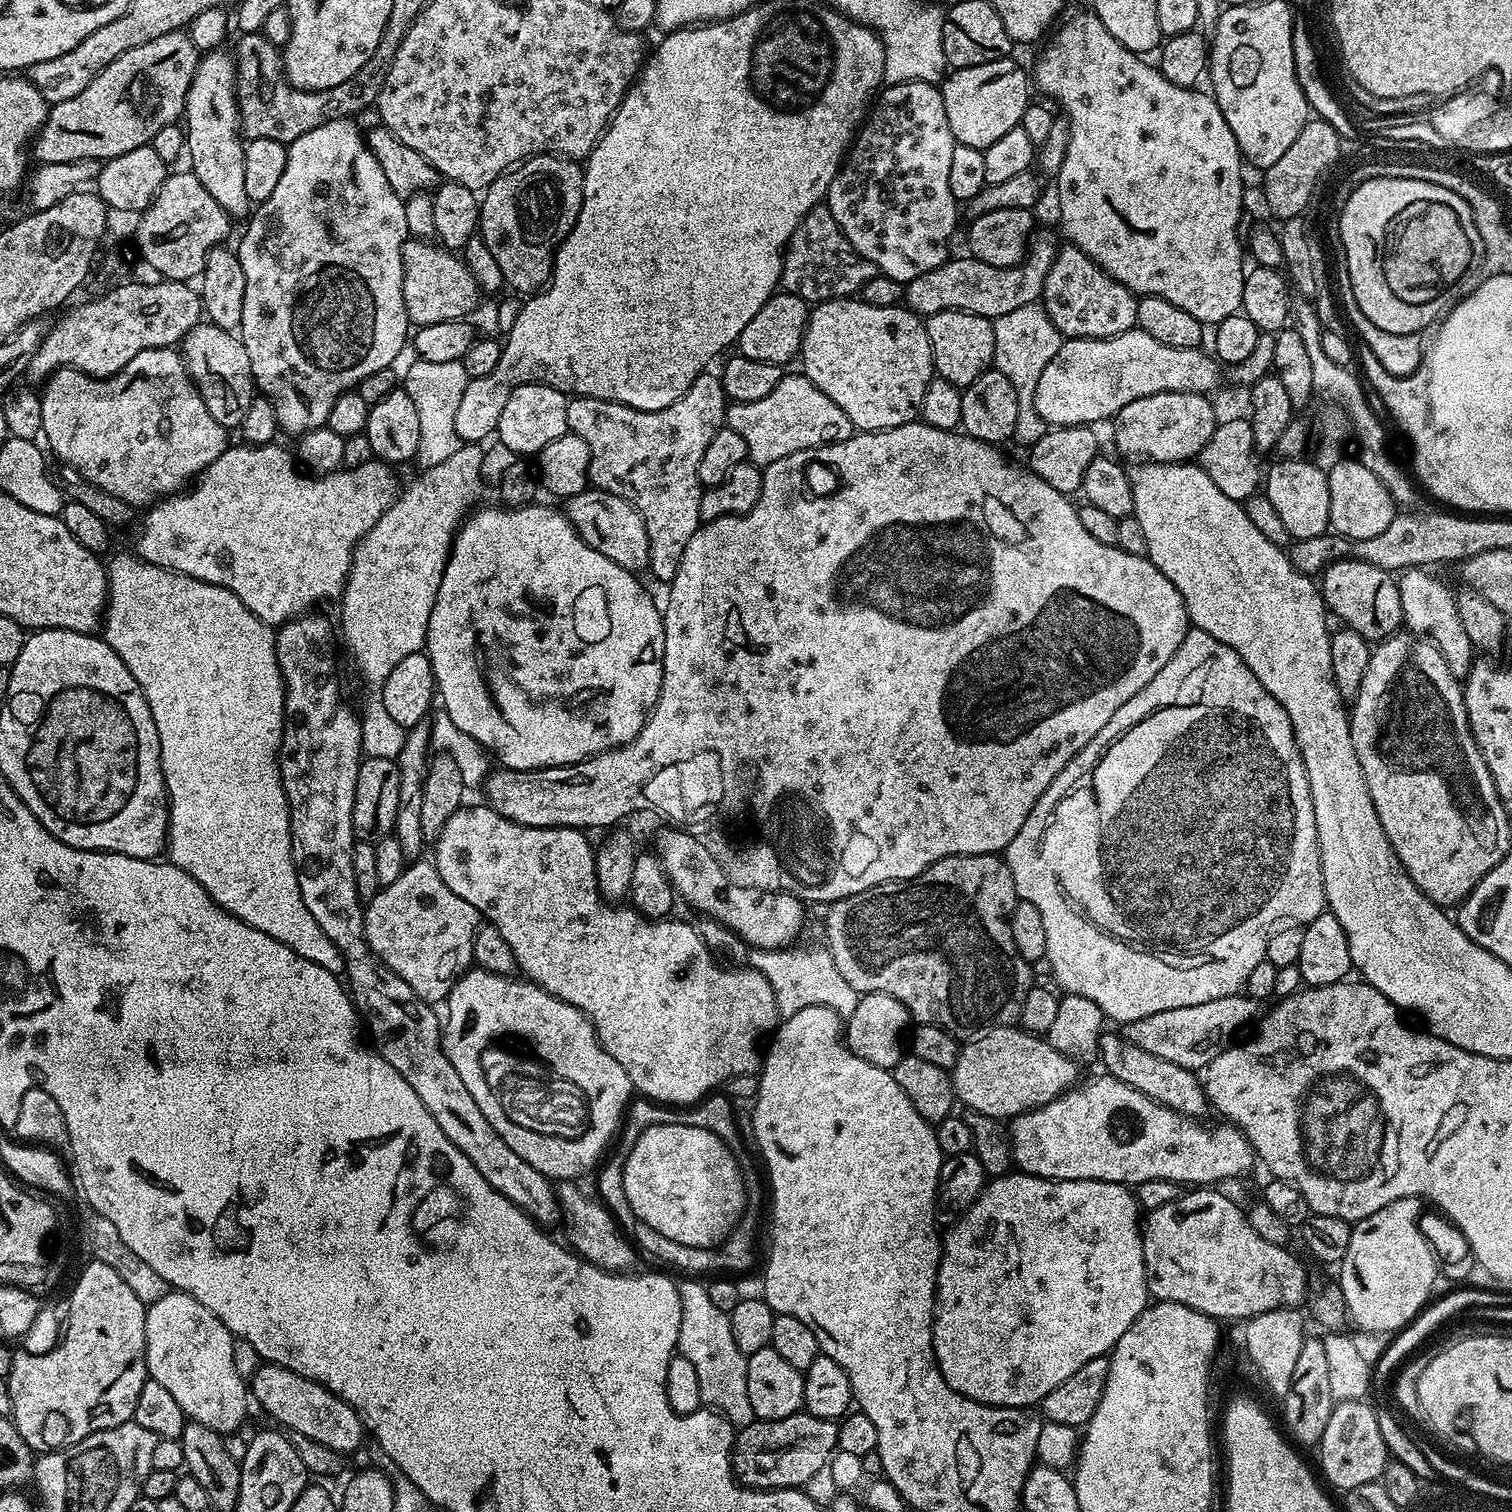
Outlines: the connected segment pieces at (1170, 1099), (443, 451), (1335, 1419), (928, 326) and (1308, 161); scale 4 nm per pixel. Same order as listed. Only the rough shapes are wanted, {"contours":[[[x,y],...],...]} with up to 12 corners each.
{"contours":[[[1100,1038],[1103,1071],[1183,1116],[1210,1112],[1201,1077],[1134,1046]],[[411,361],[421,471],[460,445],[454,414],[470,377],[461,361]],[[1341,1400],[1318,1445],[1323,1479],[1359,1490],[1390,1457],[1377,1409]],[[942,310],[924,320],[935,375],[968,388],[993,367],[989,317]],[[1309,119],[1265,169],[1264,198],[1297,219],[1341,157],[1339,131]]]}

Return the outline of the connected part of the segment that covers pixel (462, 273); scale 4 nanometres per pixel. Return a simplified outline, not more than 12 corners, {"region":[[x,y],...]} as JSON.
{"region":[[409,238],[402,298],[413,325],[467,317],[480,287],[455,251]]}

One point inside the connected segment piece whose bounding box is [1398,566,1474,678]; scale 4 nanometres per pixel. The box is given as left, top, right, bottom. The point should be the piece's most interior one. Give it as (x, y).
(1429, 608)

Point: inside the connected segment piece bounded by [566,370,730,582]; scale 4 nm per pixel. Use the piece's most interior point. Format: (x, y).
(649, 458)

